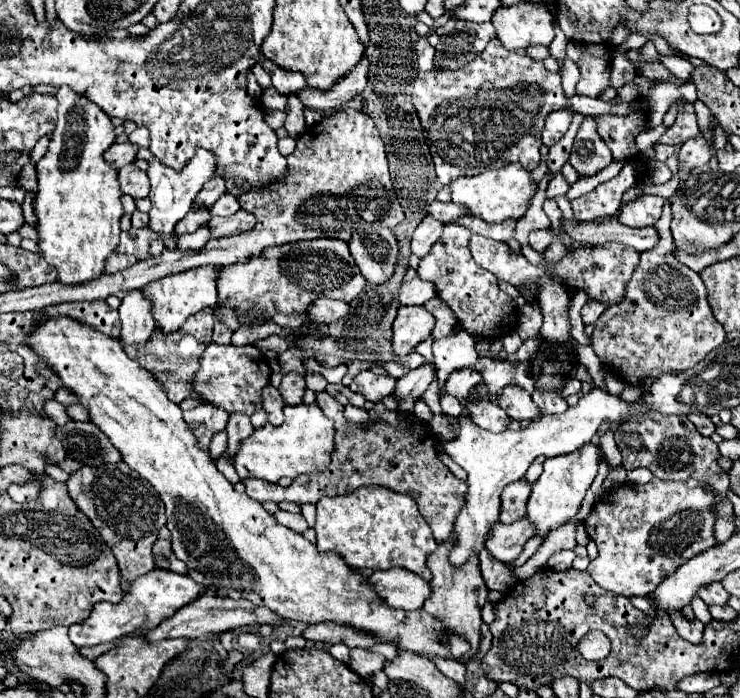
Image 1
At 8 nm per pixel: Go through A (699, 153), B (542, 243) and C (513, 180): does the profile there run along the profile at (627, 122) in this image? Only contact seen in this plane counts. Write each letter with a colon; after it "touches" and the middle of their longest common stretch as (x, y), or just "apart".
A: apart
B: apart
C: apart

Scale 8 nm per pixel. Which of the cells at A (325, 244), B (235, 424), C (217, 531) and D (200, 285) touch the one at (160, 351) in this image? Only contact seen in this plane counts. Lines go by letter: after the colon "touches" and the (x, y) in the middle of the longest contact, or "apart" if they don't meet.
A: touches (213, 315)
B: apart
C: touches (163, 386)
D: touches (167, 333)

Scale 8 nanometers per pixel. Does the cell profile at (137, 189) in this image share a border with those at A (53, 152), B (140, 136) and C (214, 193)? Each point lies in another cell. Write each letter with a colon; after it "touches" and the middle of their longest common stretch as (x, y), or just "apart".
A: touches (118, 182)
B: apart
C: apart

